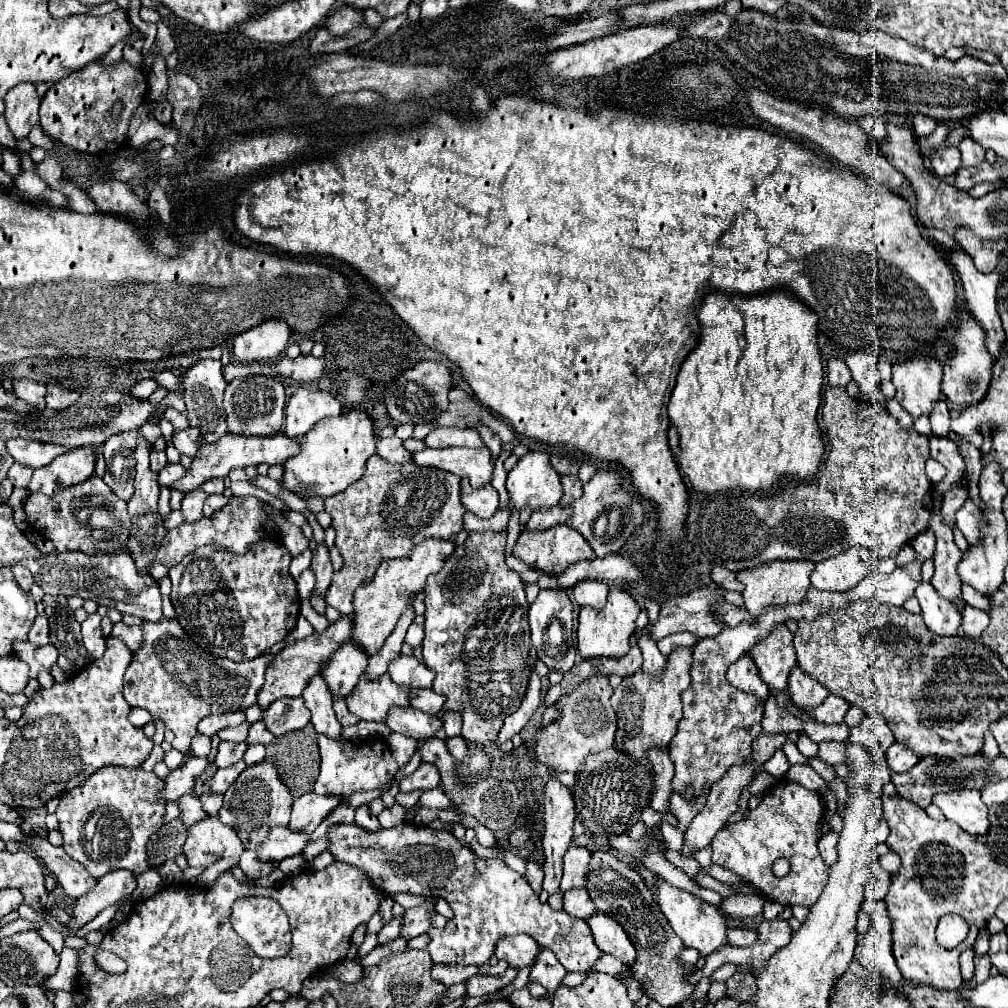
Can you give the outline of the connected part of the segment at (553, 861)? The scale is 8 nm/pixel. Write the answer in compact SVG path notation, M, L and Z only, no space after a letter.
M549 770L549 782L545 786L545 802L543 802L543 822L545 822L545 834L543 834L543 852L545 852L545 880L543 880L543 890L549 894L559 892L559 882L561 882L561 868L563 868L563 854L567 852L567 846L573 838L573 820L577 816L575 810L575 800L571 798L571 788L563 786L555 778L555 770Z

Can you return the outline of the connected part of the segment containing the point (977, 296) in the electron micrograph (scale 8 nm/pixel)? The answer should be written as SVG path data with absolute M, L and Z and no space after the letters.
M953 252L951 262L961 276L965 296L967 296L967 308L985 330L987 352L991 354L993 362L997 362L999 354L1003 352L1003 342L1005 342L1005 332L1001 326L997 300L995 300L1001 272L997 268L991 274L981 274L979 270L975 270L971 256L965 252Z

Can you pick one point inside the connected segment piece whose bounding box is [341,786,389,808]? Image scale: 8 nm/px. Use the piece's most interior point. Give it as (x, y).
(360, 798)

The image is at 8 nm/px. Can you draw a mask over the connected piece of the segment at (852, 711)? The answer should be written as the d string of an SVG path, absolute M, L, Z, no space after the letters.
M851 706L849 708L849 712L845 714L845 724L849 726L849 728L853 728L853 726L857 726L857 724L861 724L861 720L863 720L863 710L861 708L857 708L857 706Z

